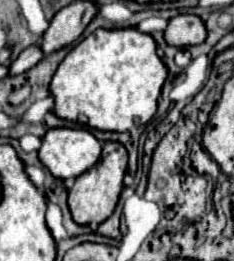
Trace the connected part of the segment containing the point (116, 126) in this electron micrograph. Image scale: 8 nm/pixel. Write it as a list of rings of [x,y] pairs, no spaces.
[[[135,28],[121,30],[95,30],[85,40],[81,40],[59,64],[53,80],[49,84],[49,94],[53,96],[53,114],[57,118],[77,122],[81,126],[89,126],[105,132],[127,132],[137,126],[147,124],[157,112],[157,100],[161,94],[161,86],[167,80],[167,66],[157,56],[155,40],[149,34],[143,34]]]

